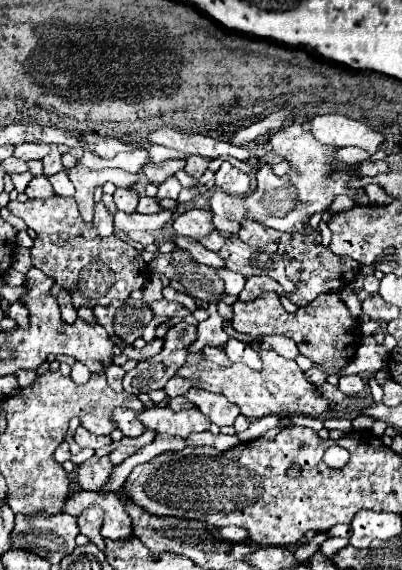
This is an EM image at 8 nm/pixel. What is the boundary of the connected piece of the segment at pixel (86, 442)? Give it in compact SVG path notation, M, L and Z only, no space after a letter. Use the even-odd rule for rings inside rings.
M82 426L76 430L74 440L76 440L76 444L78 444L80 448L94 448L94 450L100 448L100 446L104 446L104 444L110 444L110 442L112 442L110 436L96 436L96 434L88 432L88 430L82 428Z

